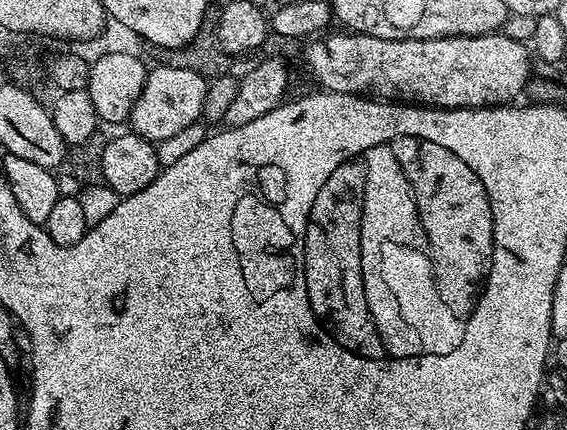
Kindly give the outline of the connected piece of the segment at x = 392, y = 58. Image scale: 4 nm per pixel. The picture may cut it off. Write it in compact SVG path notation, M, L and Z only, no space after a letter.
M351 31L329 32L319 39L312 39L308 45L308 65L314 76L320 80L319 88L329 93L354 93L369 99L391 101L393 103L415 103L421 107L435 107L437 109L482 109L494 105L506 105L517 100L516 97L525 92L530 80L530 49L525 42L510 39L502 31L474 35L473 37L443 37L442 39L378 39L370 35L362 35Z

